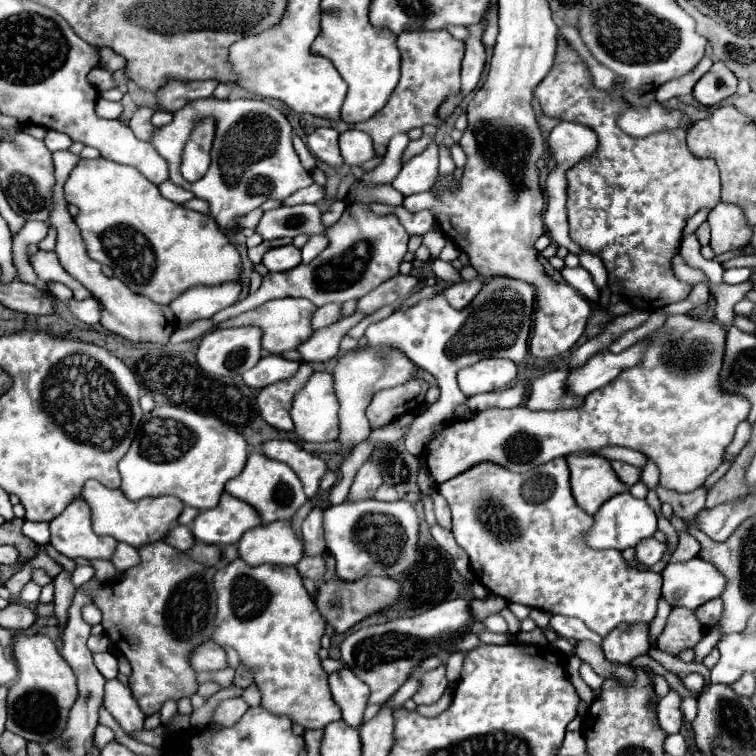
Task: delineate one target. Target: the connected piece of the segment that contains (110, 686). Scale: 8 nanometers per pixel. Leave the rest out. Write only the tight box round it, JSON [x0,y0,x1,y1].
[105,678,145,734]

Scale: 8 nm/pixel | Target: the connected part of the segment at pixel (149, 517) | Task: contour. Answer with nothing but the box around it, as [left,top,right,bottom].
[83,480,185,548]

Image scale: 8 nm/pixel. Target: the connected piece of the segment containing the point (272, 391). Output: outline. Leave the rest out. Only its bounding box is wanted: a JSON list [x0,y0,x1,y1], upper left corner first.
[257,362,313,430]

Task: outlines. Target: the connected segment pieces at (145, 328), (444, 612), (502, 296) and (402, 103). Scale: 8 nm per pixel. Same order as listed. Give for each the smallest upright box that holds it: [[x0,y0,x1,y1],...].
[[47,150,175,344],[341,598,485,704],[365,278,535,456],[353,30,465,158]]

